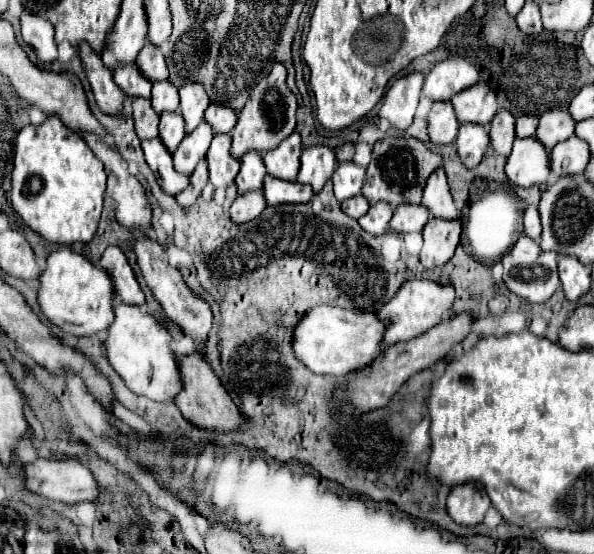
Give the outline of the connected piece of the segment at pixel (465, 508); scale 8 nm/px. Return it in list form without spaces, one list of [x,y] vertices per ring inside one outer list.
[[[459,484],[453,486],[447,498],[447,512],[449,516],[463,526],[477,526],[483,522],[485,512],[491,508],[491,500],[485,494],[485,490],[471,486],[471,484]]]

